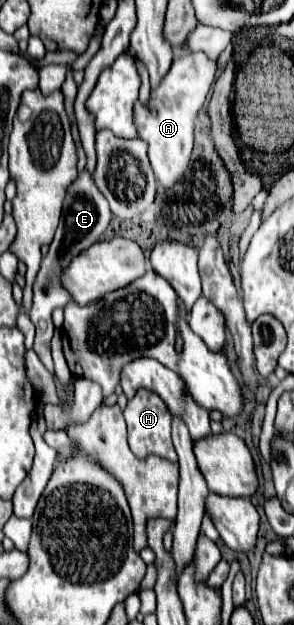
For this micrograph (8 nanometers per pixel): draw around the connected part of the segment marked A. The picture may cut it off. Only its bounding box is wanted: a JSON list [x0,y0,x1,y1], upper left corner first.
[135,52,217,190]

